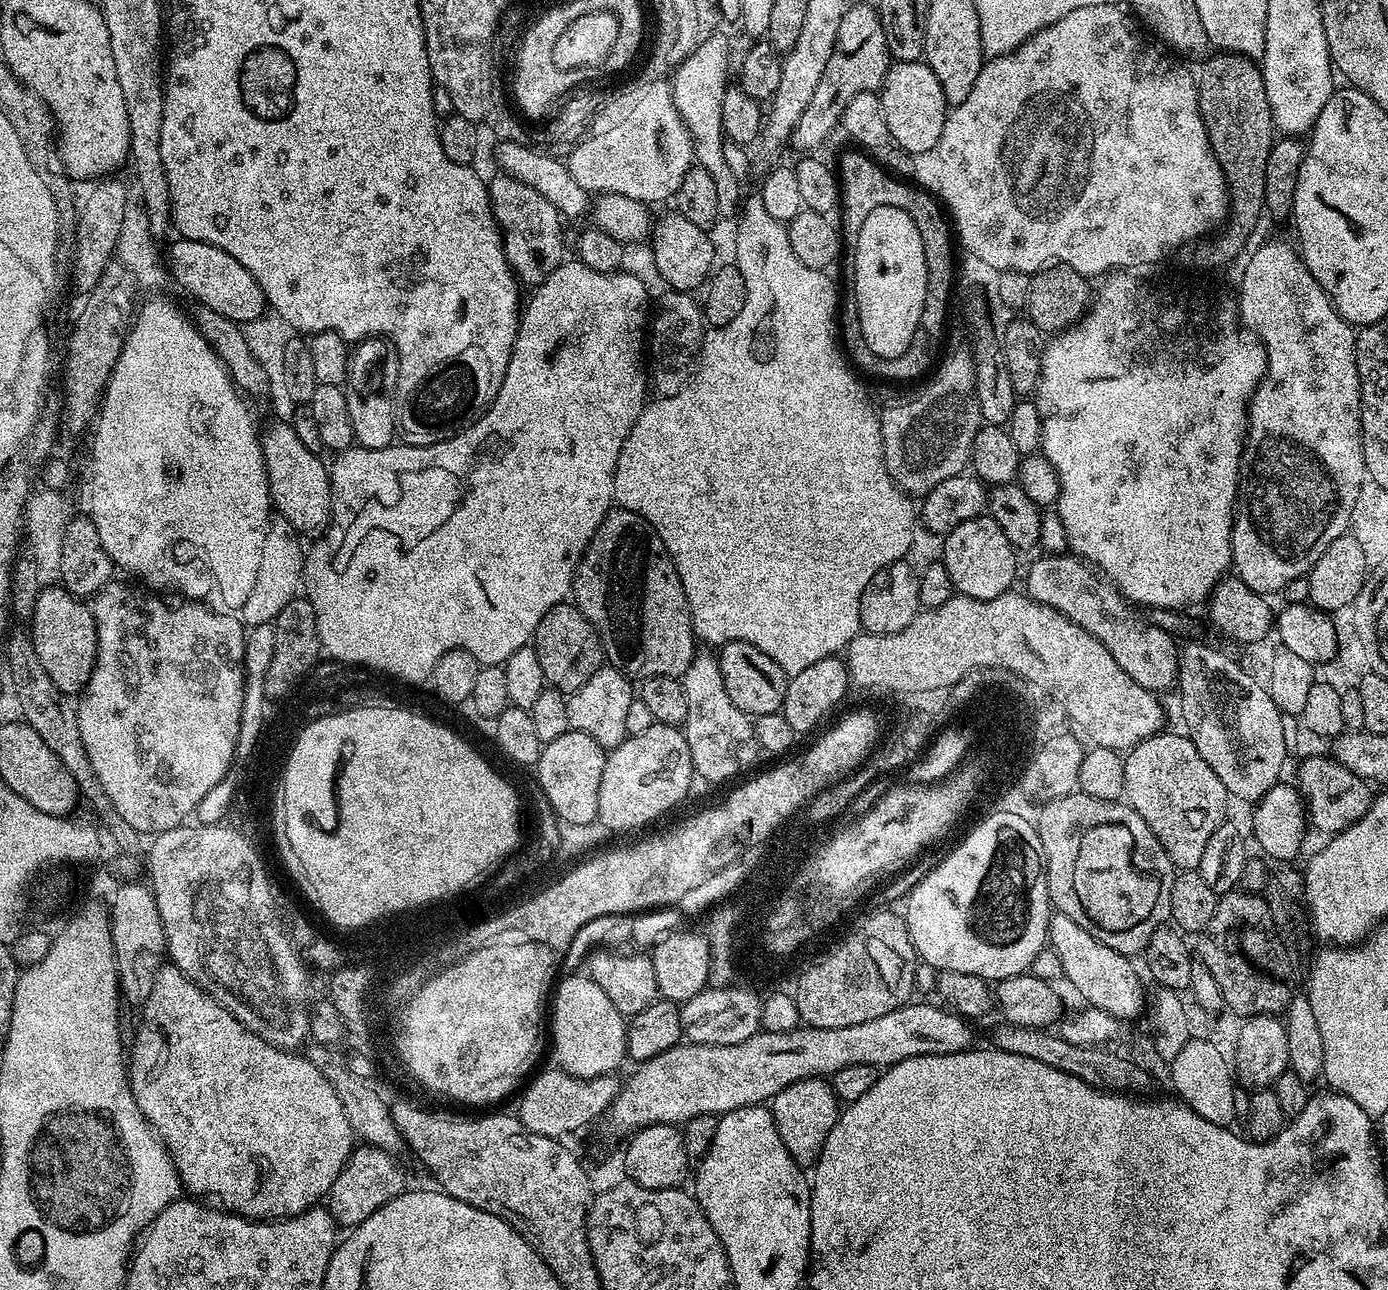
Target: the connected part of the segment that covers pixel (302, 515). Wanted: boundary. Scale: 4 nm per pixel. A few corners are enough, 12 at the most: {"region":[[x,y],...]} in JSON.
{"region":[[291,423],[262,436],[275,510],[305,536],[332,519],[330,468]]}

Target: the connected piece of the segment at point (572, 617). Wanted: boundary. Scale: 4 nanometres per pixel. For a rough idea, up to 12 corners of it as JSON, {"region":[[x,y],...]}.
{"region":[[572,602],[538,622],[545,685],[571,694],[606,660]]}

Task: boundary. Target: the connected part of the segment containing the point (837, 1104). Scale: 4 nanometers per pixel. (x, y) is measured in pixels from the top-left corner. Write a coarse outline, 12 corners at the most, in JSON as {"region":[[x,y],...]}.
{"region":[[799,1080],[773,1096],[778,1134],[811,1169],[842,1111],[831,1083]]}

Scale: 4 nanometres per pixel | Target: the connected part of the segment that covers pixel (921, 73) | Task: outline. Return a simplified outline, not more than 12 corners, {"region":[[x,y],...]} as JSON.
{"region":[[893,63],[878,95],[893,145],[942,138],[950,105],[928,63]]}

